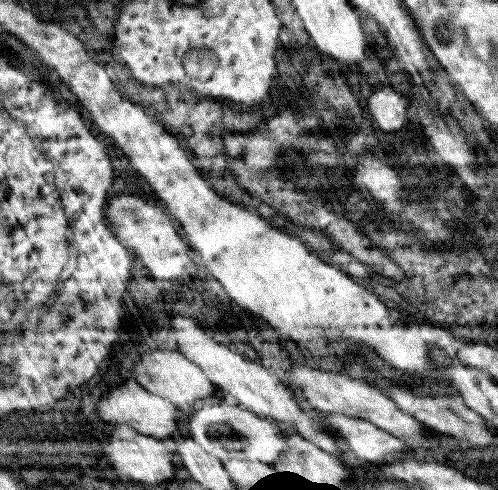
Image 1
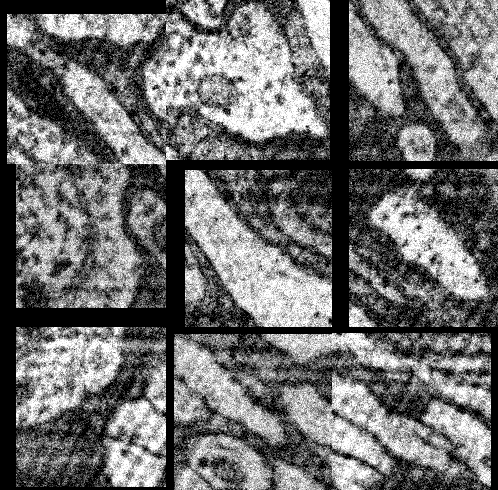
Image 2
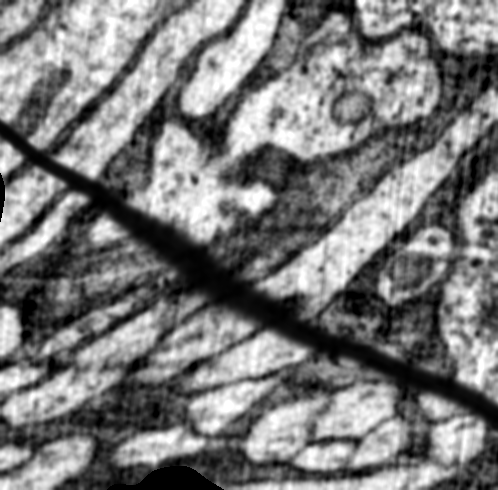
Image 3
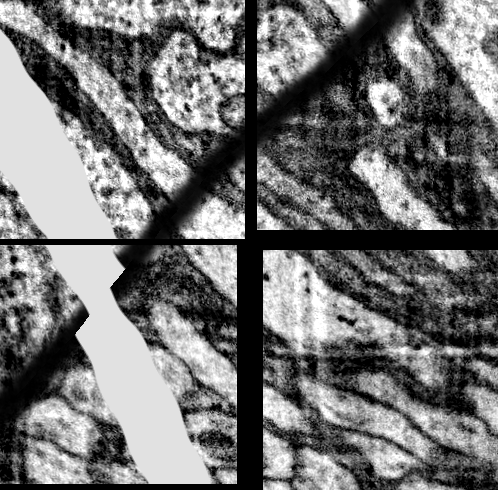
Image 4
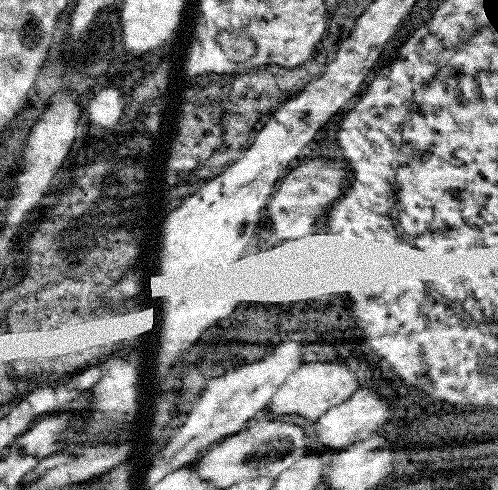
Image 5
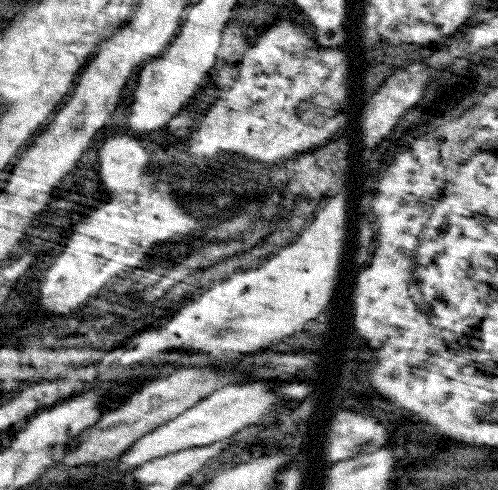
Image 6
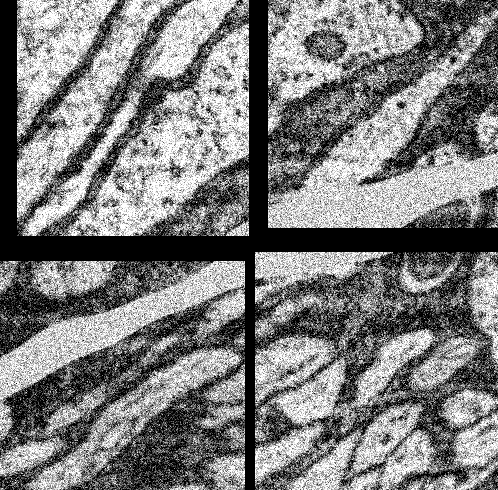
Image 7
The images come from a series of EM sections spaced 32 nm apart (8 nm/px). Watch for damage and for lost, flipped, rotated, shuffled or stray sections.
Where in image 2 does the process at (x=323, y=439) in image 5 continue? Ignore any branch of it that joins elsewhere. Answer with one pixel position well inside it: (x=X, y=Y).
(x=137, y=422)

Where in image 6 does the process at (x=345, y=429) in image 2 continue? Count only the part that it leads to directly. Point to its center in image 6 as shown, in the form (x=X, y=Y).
(x=229, y=409)

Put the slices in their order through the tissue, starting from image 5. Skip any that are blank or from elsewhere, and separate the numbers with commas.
5, 1, 4, 2, 6, 3, 7

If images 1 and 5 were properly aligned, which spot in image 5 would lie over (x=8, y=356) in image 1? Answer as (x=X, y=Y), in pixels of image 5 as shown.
(x=489, y=345)

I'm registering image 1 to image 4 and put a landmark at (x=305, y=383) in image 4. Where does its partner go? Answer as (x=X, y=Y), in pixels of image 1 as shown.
(x=288, y=362)

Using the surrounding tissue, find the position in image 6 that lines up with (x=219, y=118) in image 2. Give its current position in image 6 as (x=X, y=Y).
(x=313, y=135)

